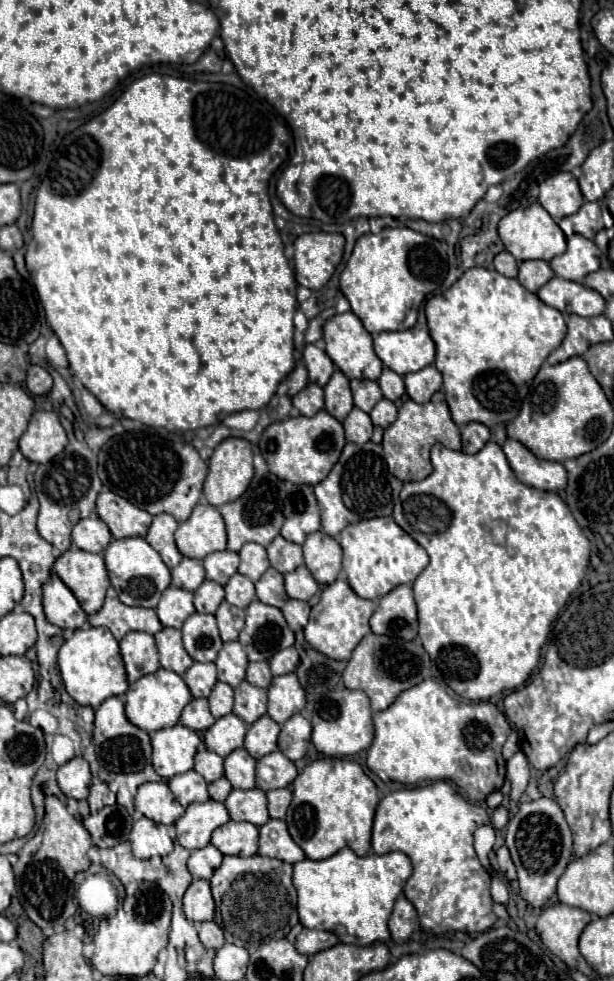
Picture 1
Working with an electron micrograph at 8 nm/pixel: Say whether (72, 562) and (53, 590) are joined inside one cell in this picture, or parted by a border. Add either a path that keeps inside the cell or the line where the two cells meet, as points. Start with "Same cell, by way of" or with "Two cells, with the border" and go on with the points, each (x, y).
Two cells, with the border (57, 576), (73, 592), (75, 598), (77, 598), (79, 604), (81, 604), (83, 610), (88, 615)

